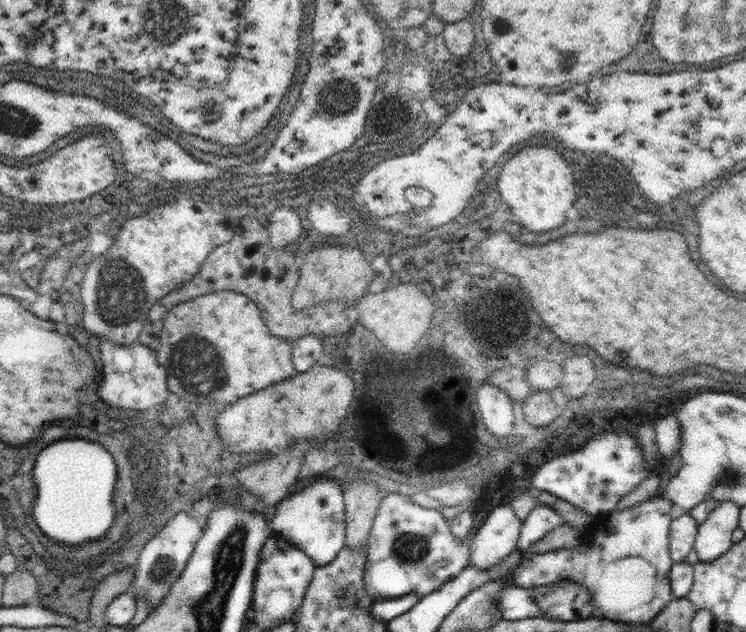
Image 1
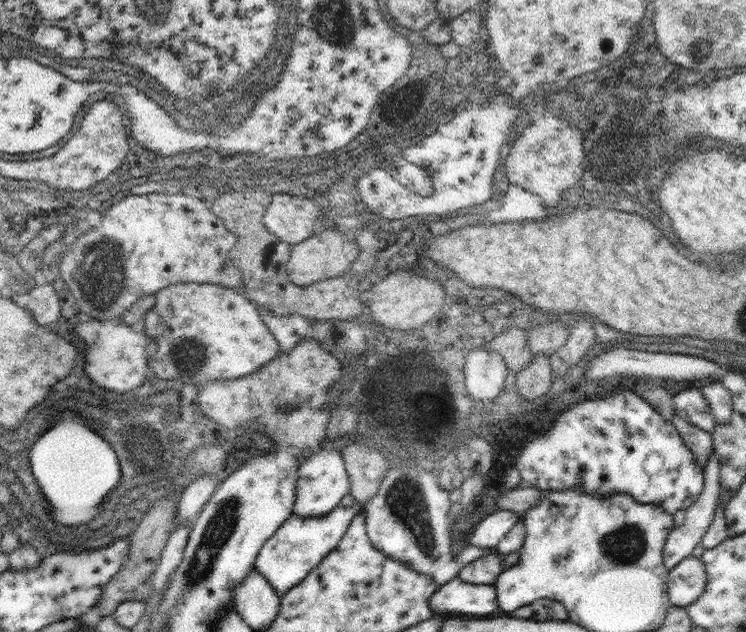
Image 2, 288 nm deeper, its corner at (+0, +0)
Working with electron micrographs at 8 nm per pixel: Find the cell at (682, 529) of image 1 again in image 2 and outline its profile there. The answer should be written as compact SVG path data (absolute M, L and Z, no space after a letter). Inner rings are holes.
M715 454L709 458L705 466L705 482L699 498L685 510L685 518L681 526L673 526L669 538L665 540L663 548L663 564L667 572L671 572L683 558L691 556L701 538L705 536L707 528L713 524L717 500L719 500L719 462Z

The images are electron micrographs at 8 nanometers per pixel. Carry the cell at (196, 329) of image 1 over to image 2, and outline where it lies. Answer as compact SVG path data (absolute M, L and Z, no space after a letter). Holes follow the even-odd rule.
M173 284L159 290L155 298L155 306L143 318L143 330L157 344L147 366L159 380L179 378L183 384L209 386L211 382L251 376L279 356L279 346L257 306L233 288Z

